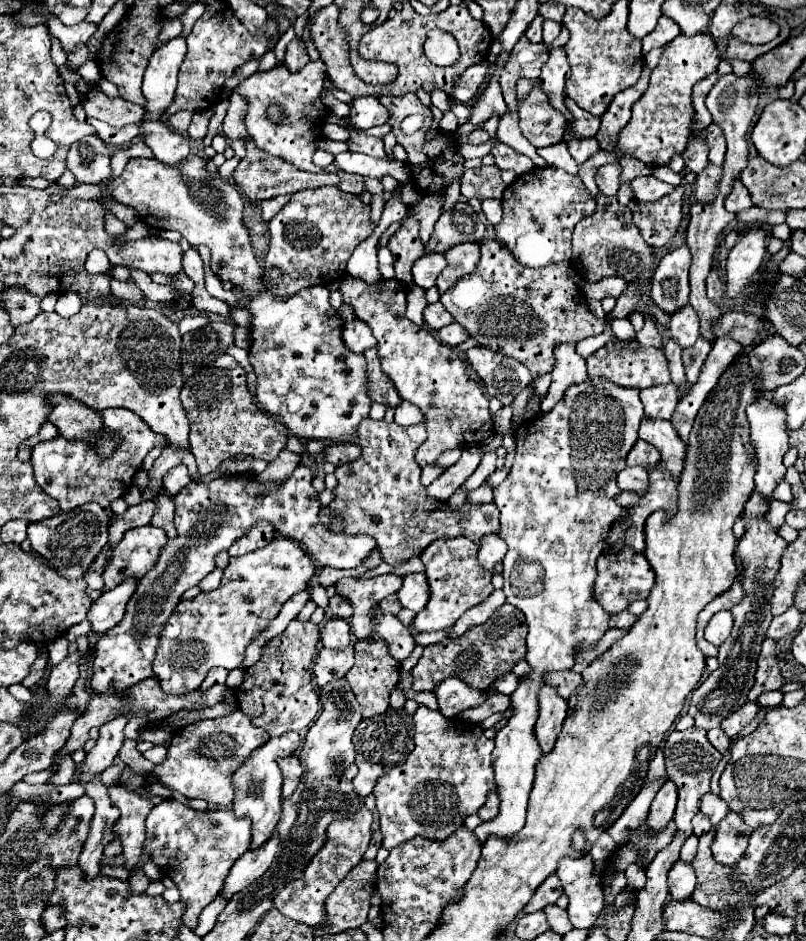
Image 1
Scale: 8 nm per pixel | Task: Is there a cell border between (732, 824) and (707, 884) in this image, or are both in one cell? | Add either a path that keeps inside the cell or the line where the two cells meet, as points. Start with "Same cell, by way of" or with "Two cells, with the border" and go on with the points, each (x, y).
Two cells, with the border (713, 831), (713, 842), (711, 851), (714, 860), (716, 862), (719, 862), (720, 864), (725, 864), (726, 866), (731, 867)

